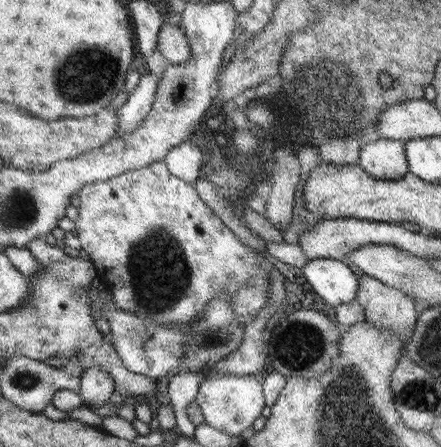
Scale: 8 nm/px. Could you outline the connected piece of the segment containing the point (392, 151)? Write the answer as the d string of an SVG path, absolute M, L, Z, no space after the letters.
M378 138L363 146L358 165L377 180L399 180L410 172L405 141Z

